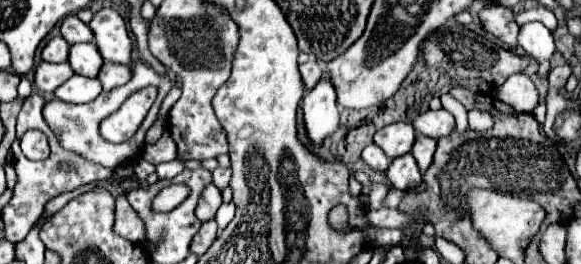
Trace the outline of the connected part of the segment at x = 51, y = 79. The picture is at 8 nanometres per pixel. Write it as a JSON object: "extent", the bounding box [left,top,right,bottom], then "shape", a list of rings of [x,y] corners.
{"extent":[35,61,75,93],"shape":[[[41,61],[37,65],[35,71],[35,85],[39,87],[39,91],[43,93],[53,93],[59,85],[63,85],[67,79],[71,79],[75,75],[75,71],[71,69],[69,63],[59,63],[59,65],[51,65]]]}

